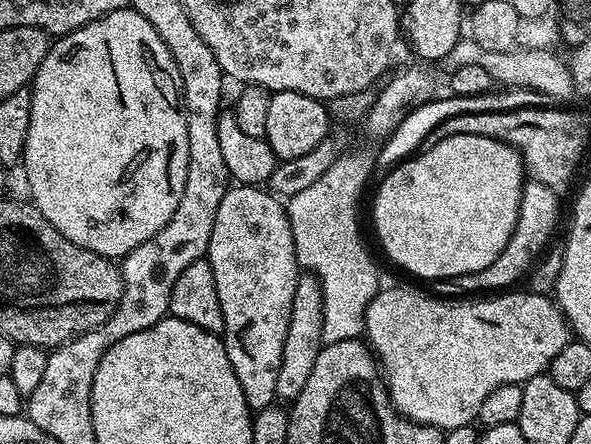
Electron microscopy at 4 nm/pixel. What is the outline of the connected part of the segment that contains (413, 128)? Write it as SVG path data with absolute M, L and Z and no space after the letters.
M511 89L511 90L493 90L482 95L453 96L446 98L434 98L419 107L412 109L404 116L402 122L384 141L378 158L376 157L377 167L383 170L391 169L404 159L413 155L428 139L430 130L441 124L446 118L456 117L464 113L490 113L512 111L515 108L541 107L547 103L547 96L535 90Z

